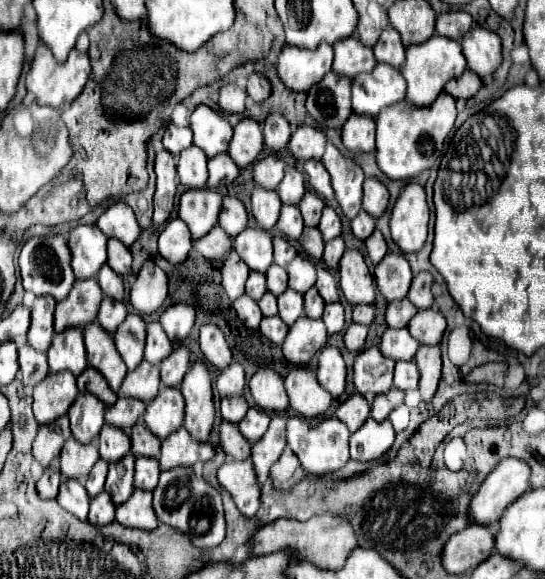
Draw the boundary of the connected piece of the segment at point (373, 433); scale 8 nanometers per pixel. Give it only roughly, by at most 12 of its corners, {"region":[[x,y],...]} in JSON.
{"region":[[368,418],[350,436],[350,456],[366,462],[394,444],[390,420]]}

